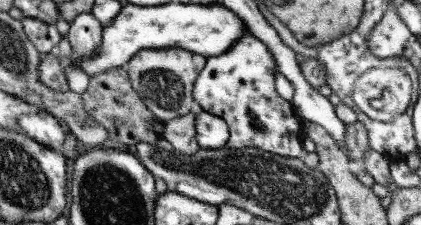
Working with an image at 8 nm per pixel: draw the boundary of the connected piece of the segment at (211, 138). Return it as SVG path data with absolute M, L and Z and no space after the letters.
M203 111L195 116L195 133L197 145L201 149L218 149L224 147L228 140L225 121Z

